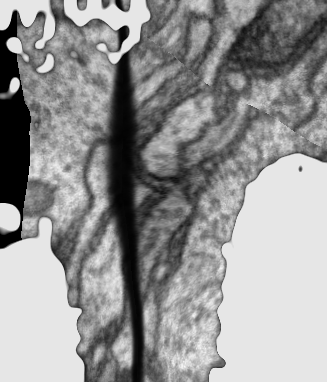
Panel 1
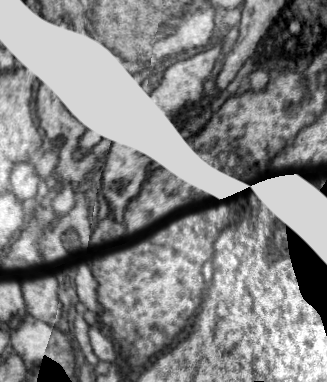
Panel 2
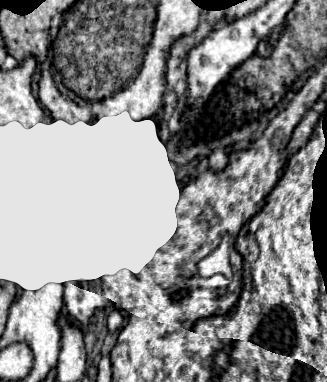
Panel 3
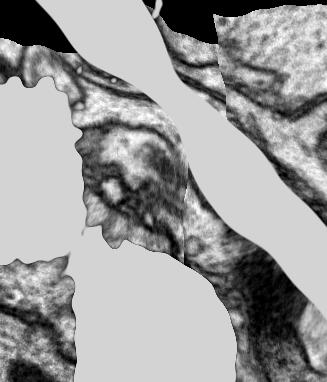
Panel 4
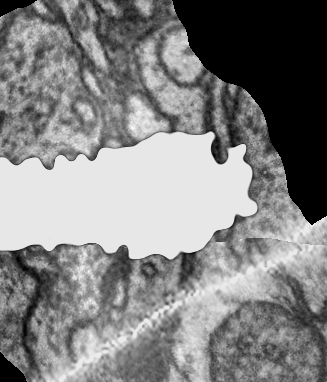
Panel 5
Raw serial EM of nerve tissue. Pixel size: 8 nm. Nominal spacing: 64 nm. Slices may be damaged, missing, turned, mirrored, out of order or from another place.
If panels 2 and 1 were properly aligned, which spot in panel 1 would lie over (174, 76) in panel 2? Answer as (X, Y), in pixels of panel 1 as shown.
(186, 111)

